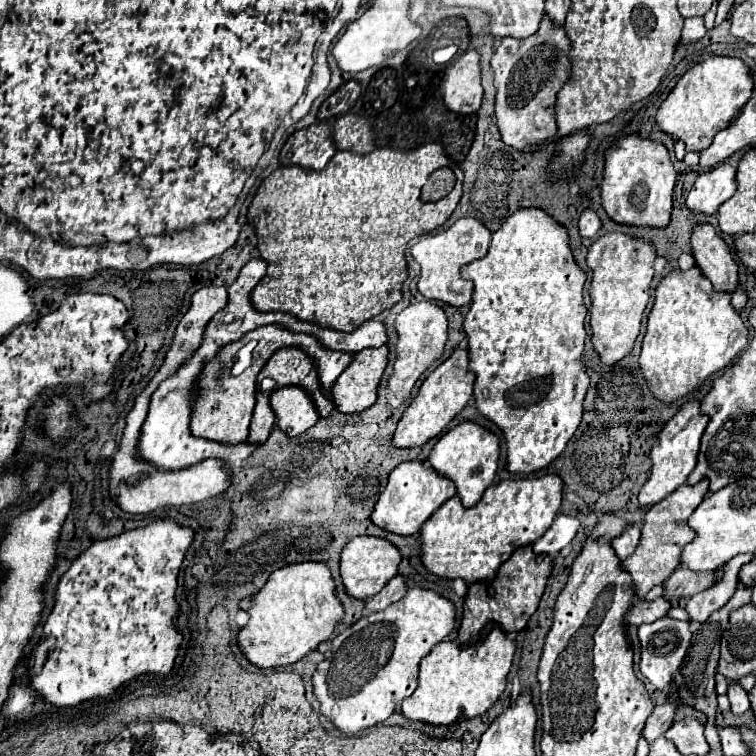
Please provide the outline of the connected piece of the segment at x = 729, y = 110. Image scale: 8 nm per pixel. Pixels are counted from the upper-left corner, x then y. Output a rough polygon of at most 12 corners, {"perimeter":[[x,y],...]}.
{"perimeter":[[735,57],[691,67],[659,127],[703,151],[739,117],[753,79]]}

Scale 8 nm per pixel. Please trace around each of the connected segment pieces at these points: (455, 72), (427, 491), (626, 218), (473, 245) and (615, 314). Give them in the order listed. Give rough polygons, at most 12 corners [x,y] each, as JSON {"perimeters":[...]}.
{"perimeters":[[[479,53],[461,55],[445,70],[445,107],[471,115],[481,107]],[[423,461],[397,465],[369,517],[413,535],[455,495]],[[623,137],[605,157],[615,223],[671,221],[677,171],[665,145]],[[473,217],[421,237],[419,293],[469,305],[459,269],[485,257],[491,233]],[[607,233],[587,253],[591,343],[631,353],[655,247]]]}

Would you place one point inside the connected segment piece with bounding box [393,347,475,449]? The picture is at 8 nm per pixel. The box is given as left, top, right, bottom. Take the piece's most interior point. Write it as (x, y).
(445, 392)

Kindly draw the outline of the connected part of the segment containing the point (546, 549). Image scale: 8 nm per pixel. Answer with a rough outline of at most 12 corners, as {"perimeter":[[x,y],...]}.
{"perimeter":[[557,515],[533,553],[555,555],[579,529],[573,515]]}

